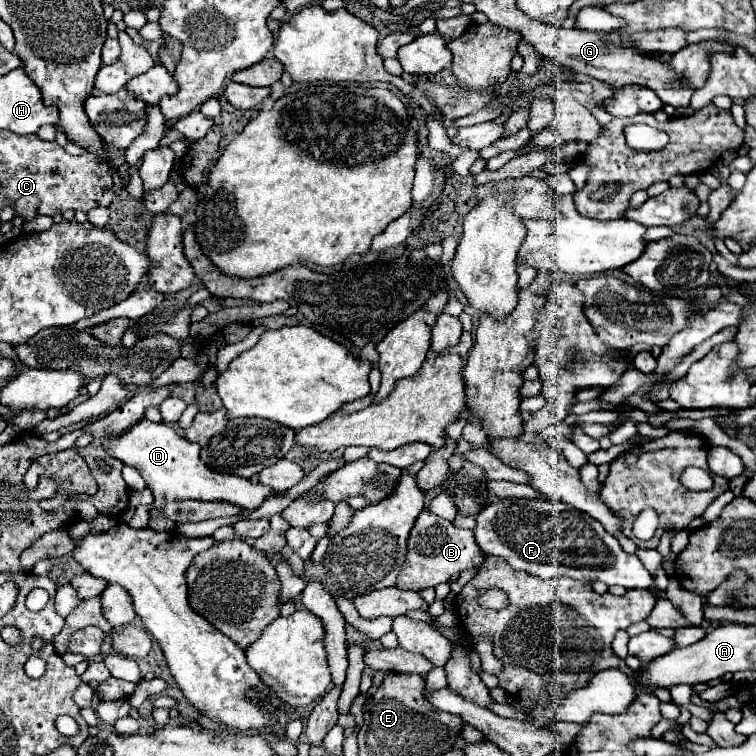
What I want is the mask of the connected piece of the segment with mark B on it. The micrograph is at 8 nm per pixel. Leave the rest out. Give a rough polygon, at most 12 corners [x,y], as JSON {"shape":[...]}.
{"shape":[[423,511],[397,587],[451,583],[485,561],[469,529]]}

